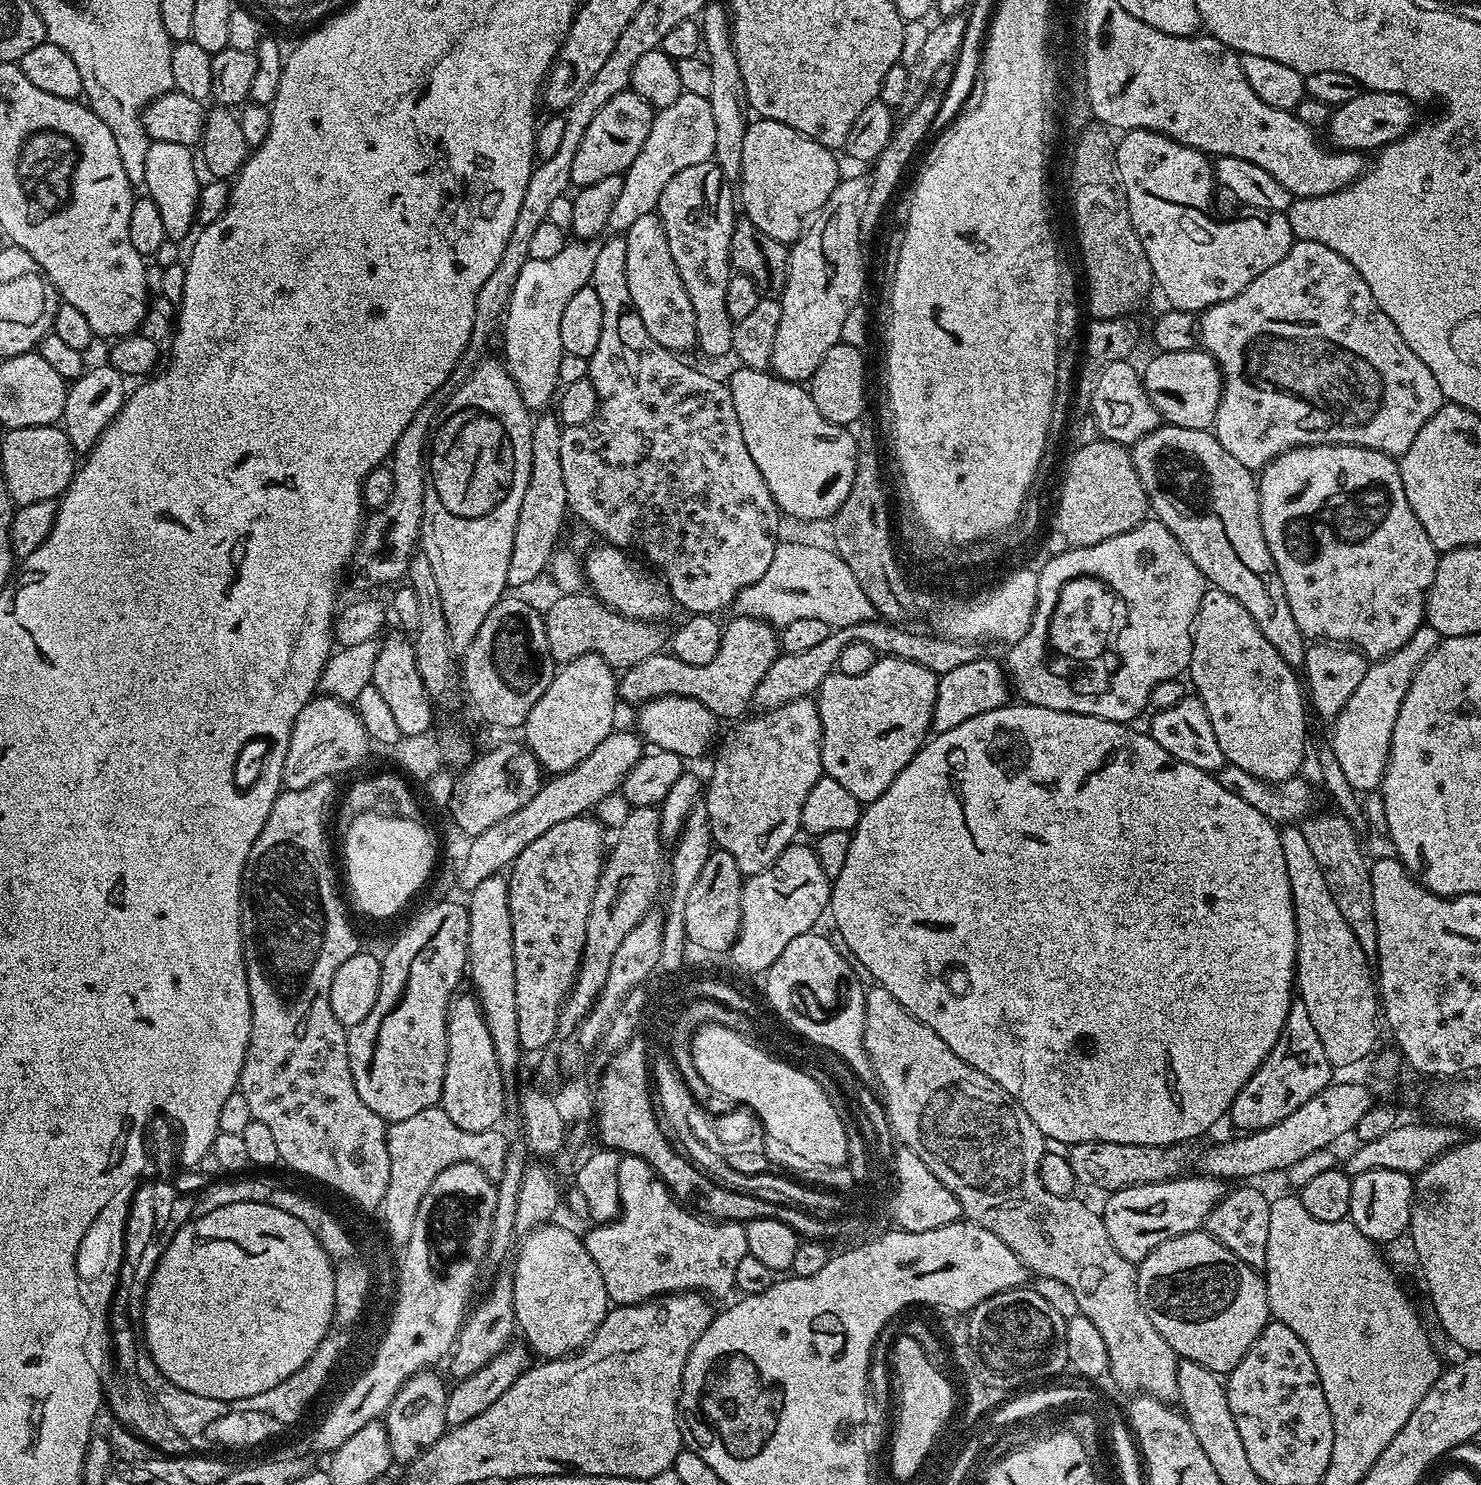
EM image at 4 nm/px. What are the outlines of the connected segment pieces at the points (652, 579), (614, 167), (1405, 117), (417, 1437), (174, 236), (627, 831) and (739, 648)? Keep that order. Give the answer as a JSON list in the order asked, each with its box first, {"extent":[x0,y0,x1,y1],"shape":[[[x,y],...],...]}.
[{"extent":[582,542,674,622],"shape":[[[607,542],[599,546],[601,548],[594,549],[582,560],[582,575],[591,595],[603,602],[607,608],[613,608],[615,612],[628,616],[631,620],[660,622],[663,621],[663,616],[671,614],[672,608],[674,609],[672,591],[655,571],[649,570],[625,549],[614,548]]]},{"extent":[572,90,654,189],"shape":[[[625,90],[614,94],[614,98],[594,114],[594,122],[590,122],[590,126],[586,126],[586,134],[582,134],[582,146],[578,154],[574,154],[572,184],[582,189],[601,178],[623,174],[634,158],[638,158],[642,142],[646,142],[650,134],[653,115],[654,109],[638,93]]]},{"extent":[1326,90,1417,153],"shape":[[[1361,90],[1358,98],[1350,98],[1350,102],[1331,109],[1331,116],[1326,125],[1327,143],[1345,152],[1371,153],[1394,143],[1401,136],[1407,136],[1417,123],[1416,111],[1417,105],[1397,92]]]},{"extent":[382,1370,449,1462],"shape":[[[436,1370],[415,1372],[398,1390],[394,1402],[390,1402],[382,1417],[384,1429],[390,1438],[393,1461],[411,1462],[427,1448],[434,1446],[434,1442],[438,1442],[440,1435],[449,1427],[446,1422],[448,1394],[449,1389],[444,1388]]]},{"extent":[143,141,202,241],"shape":[[[151,141],[146,150],[143,187],[148,198],[158,207],[164,235],[169,241],[184,239],[197,221],[197,200],[202,180],[198,178],[194,158],[197,164],[193,149],[176,142]]]},{"extent":[557,808,660,1037],"shape":[[[633,808],[631,814],[615,829],[616,841],[611,841],[600,881],[590,906],[590,918],[586,922],[586,942],[580,955],[579,972],[560,1006],[557,1033],[571,1037],[577,1026],[591,1012],[594,1002],[606,986],[606,974],[610,974],[610,962],[622,938],[638,926],[642,917],[653,911],[656,895],[660,892],[660,813],[656,808]]]},{"extent":[619,615,778,721],"shape":[[[742,615],[733,619],[723,625],[718,654],[714,654],[714,659],[706,662],[706,666],[686,666],[686,662],[671,654],[651,656],[619,677],[619,699],[623,703],[625,700],[633,706],[641,706],[660,696],[685,696],[708,707],[721,721],[743,717],[753,703],[759,682],[776,660],[778,636],[773,626],[762,620]]]}]

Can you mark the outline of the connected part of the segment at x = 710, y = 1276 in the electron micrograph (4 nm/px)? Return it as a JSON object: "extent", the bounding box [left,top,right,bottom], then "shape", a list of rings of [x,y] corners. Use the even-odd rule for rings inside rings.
{"extent":[582,1156,748,1305],"shape":[[[624,1156],[621,1159],[618,1166],[618,1194],[619,1216],[609,1224],[592,1226],[582,1236],[590,1258],[594,1258],[594,1266],[598,1266],[598,1274],[602,1274],[602,1282],[606,1282],[606,1294],[613,1305],[641,1304],[644,1300],[678,1292],[698,1292],[709,1298],[728,1296],[734,1292],[734,1274],[738,1271],[738,1262],[748,1255],[743,1223],[713,1222],[701,1218],[695,1211],[679,1203],[654,1169],[637,1156]]]}

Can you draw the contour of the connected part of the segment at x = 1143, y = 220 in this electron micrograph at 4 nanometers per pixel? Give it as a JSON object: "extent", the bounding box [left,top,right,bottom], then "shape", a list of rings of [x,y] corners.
{"extent":[1116,128,1294,314],"shape":[[[1133,128],[1125,131],[1121,136],[1124,137],[1119,137],[1116,145],[1116,172],[1120,175],[1120,185],[1124,187],[1132,225],[1138,234],[1138,242],[1142,242],[1142,250],[1146,250],[1146,258],[1150,262],[1150,270],[1152,271],[1155,287],[1158,289],[1158,292],[1160,288],[1161,294],[1172,303],[1169,305],[1171,305],[1175,311],[1199,314],[1203,312],[1204,309],[1214,306],[1218,302],[1226,302],[1230,298],[1242,294],[1242,290],[1246,290],[1246,286],[1250,286],[1250,282],[1254,282],[1254,278],[1258,278],[1258,274],[1270,270],[1270,266],[1274,266],[1276,263],[1282,262],[1282,258],[1286,258],[1286,254],[1291,250],[1294,243],[1294,237],[1292,235],[1292,227],[1285,213],[1249,208],[1243,213],[1245,216],[1236,216],[1233,220],[1215,220],[1215,218],[1212,217],[1214,164],[1199,148],[1191,148],[1185,144],[1179,144],[1177,140],[1171,140],[1170,137],[1164,136],[1160,132],[1147,132],[1145,128]]]}

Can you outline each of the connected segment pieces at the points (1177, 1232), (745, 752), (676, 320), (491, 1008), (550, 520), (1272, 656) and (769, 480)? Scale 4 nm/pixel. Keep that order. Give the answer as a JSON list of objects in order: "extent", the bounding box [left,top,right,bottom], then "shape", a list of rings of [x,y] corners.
[{"extent":[1102,1174,1226,1262],"shape":[[[1185,1174],[1174,1180],[1164,1180],[1161,1184],[1135,1184],[1129,1188],[1120,1188],[1107,1197],[1102,1215],[1106,1234],[1110,1234],[1110,1242],[1114,1242],[1114,1250],[1122,1254],[1122,1258],[1139,1262],[1144,1260],[1162,1242],[1170,1238],[1178,1238],[1182,1234],[1199,1232],[1205,1227],[1210,1210],[1218,1203],[1226,1191],[1225,1181],[1215,1180],[1213,1176],[1203,1174]]]},{"extent":[702,699,824,878],"shape":[[[815,699],[786,702],[785,705],[767,711],[760,710],[756,714],[741,719],[732,726],[737,728],[730,729],[728,737],[719,741],[715,749],[716,761],[712,764],[712,777],[706,780],[706,791],[702,796],[710,818],[715,847],[732,855],[734,862],[738,862],[740,875],[745,878],[766,871],[780,857],[782,850],[788,847],[795,837],[792,835],[801,831],[802,806],[810,790],[814,790],[814,782],[824,775],[822,722]]]},{"extent":[624,212,696,354],"shape":[[[656,212],[642,214],[634,226],[630,226],[624,236],[626,242],[626,283],[630,285],[630,298],[634,298],[634,306],[642,318],[642,326],[646,326],[646,334],[658,342],[666,350],[684,354],[687,348],[695,349],[696,323],[694,322],[694,306],[690,306],[690,294],[686,294],[686,286],[682,286],[682,278],[678,274],[678,266],[674,266],[674,258],[670,258],[670,246],[666,242],[664,223]]]},{"extent":[468,874,522,1078],"shape":[[[497,874],[478,882],[470,889],[468,910],[468,968],[472,972],[474,995],[480,1001],[486,1028],[494,1041],[494,1052],[498,1054],[498,1066],[505,1078],[520,1068],[522,1047],[519,1040],[519,1006],[516,1000],[516,962],[508,901],[508,882]]]},{"extent":[508,414,569,589],"shape":[[[548,414],[537,415],[532,425],[530,482],[526,486],[526,495],[522,498],[522,510],[518,510],[518,526],[514,530],[514,550],[510,554],[510,570],[508,571],[508,583],[513,589],[524,588],[527,584],[534,583],[540,575],[545,575],[548,563],[552,561],[552,554],[558,547],[556,539],[560,536],[564,516],[569,515],[566,482],[562,482],[562,454],[560,453],[562,425],[555,415],[544,415]]]},{"extent":[1187,587,1309,782],"shape":[[[1209,587],[1200,603],[1192,630],[1192,657],[1187,675],[1192,676],[1191,687],[1196,687],[1193,688],[1195,695],[1206,706],[1206,714],[1210,714],[1214,738],[1218,746],[1222,746],[1227,763],[1246,770],[1246,774],[1273,782],[1293,779],[1299,773],[1296,771],[1304,760],[1309,716],[1301,677],[1284,661],[1282,654],[1262,638],[1262,630],[1258,630],[1254,618],[1246,614],[1244,607],[1220,588]]]},{"extent":[730,366,857,521],"shape":[[[743,366],[737,369],[730,379],[734,410],[738,413],[738,423],[742,426],[746,450],[750,450],[754,466],[762,470],[762,478],[766,478],[766,486],[770,486],[774,502],[785,517],[831,521],[846,502],[850,486],[854,486],[857,437],[851,436],[848,433],[851,431],[845,425],[822,418],[822,414],[818,414],[818,406],[814,406],[811,391],[803,383],[782,380],[771,371],[759,372]]]}]

